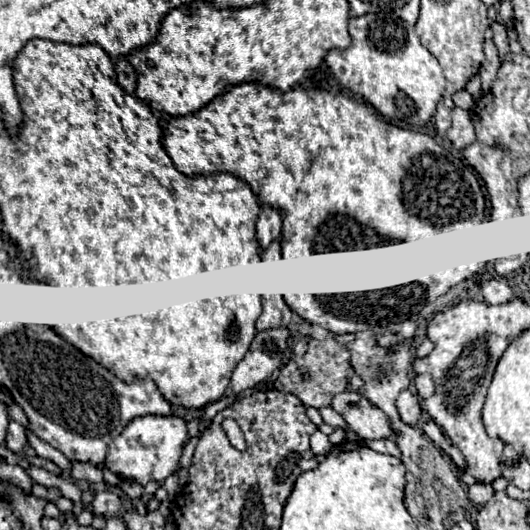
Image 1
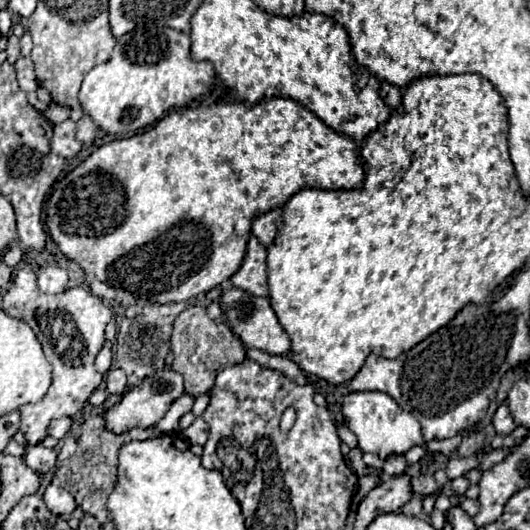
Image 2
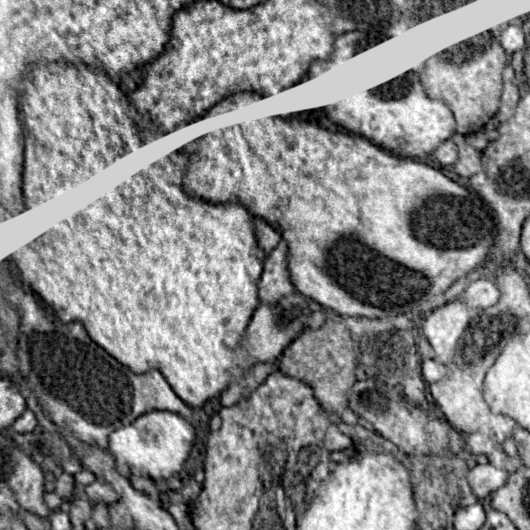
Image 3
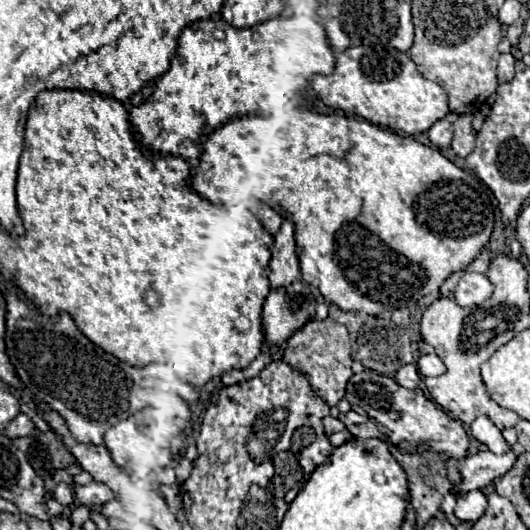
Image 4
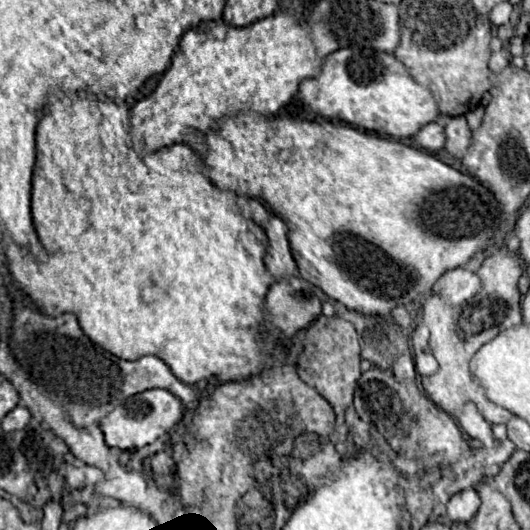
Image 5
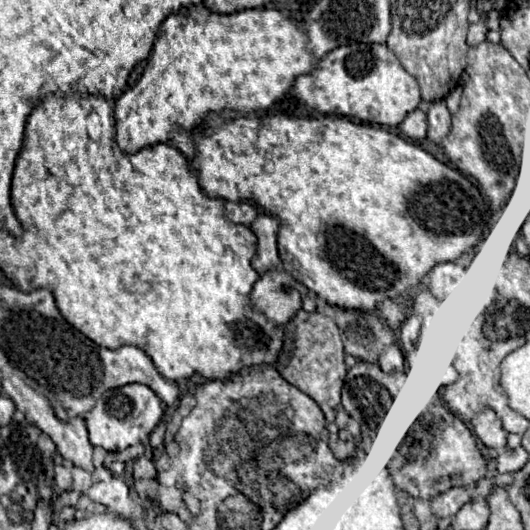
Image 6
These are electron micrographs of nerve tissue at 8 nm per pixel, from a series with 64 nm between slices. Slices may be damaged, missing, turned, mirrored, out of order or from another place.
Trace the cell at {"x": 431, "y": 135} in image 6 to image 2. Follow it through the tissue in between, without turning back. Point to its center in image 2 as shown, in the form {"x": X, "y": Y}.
{"x": 63, "y": 144}

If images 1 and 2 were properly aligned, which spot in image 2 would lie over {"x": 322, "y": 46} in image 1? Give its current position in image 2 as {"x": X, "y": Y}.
{"x": 215, "y": 60}

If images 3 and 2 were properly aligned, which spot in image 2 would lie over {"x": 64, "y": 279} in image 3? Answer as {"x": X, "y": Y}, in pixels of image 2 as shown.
{"x": 488, "y": 258}

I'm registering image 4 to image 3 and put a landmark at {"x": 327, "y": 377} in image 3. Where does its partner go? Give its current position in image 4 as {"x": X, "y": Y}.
{"x": 325, "y": 368}

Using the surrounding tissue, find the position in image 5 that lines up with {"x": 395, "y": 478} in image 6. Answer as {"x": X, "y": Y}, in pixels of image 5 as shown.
{"x": 386, "y": 471}

